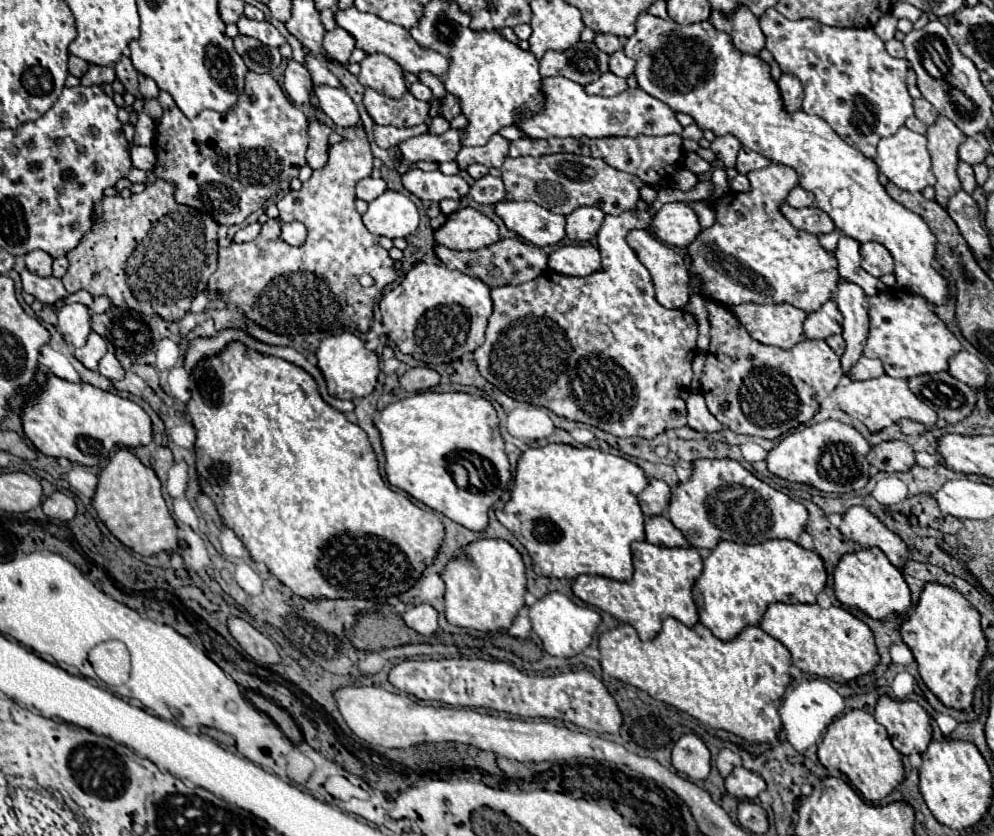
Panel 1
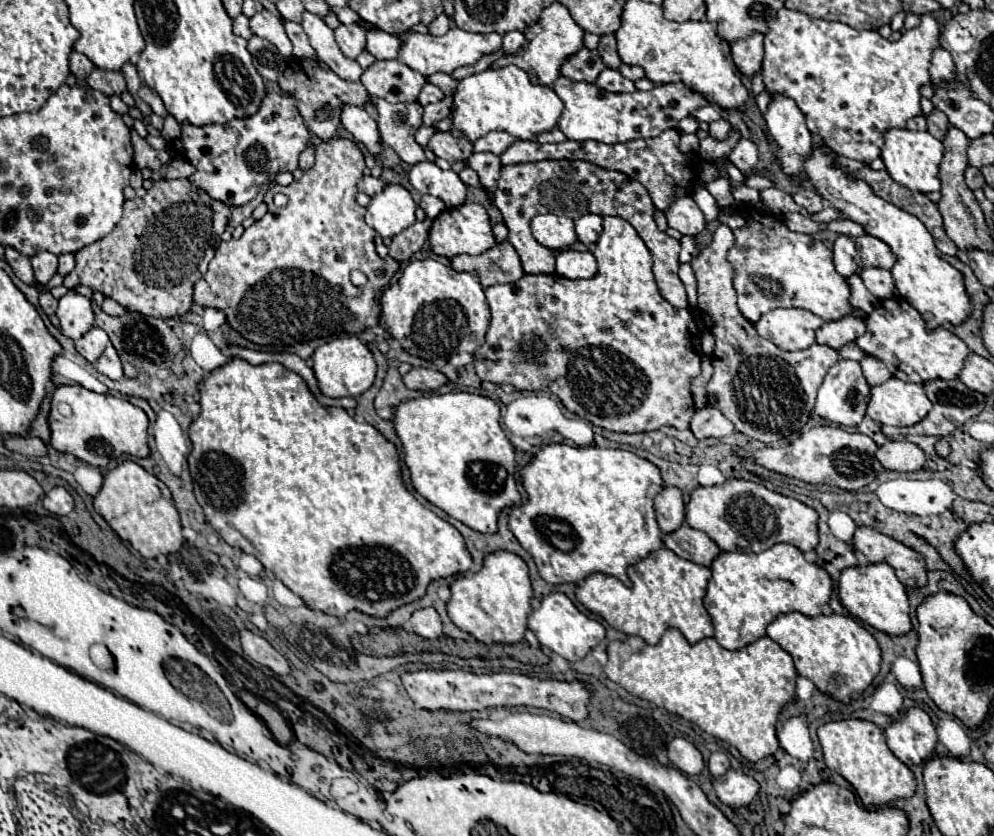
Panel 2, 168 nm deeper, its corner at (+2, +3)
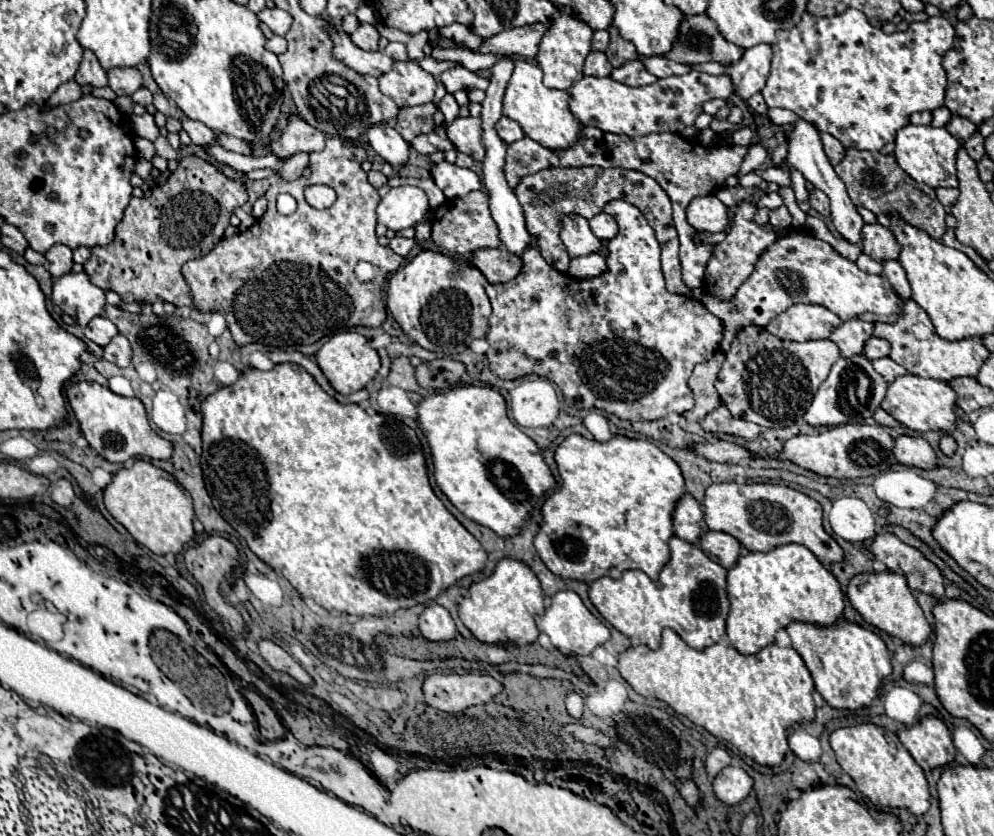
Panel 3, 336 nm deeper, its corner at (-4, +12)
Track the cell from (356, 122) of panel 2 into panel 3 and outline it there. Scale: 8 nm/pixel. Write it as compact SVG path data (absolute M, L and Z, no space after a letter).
M386 122L374 124L366 130L366 136L368 136L370 146L392 166L402 166L408 162L410 146L400 136L400 132L394 130L394 126L390 126Z

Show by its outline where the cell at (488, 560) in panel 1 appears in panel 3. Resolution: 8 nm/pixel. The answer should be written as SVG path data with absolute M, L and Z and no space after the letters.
M502 558L494 572L474 582L460 602L458 614L464 626L486 644L532 644L538 638L534 616L544 612L544 594L530 566L514 558Z

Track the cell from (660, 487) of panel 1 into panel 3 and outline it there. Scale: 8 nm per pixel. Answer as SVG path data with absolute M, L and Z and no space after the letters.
M688 492L682 494L682 498L678 500L674 512L672 512L672 524L674 524L674 534L686 542L696 544L700 540L702 534L702 508L700 504L694 500L694 496L690 496Z

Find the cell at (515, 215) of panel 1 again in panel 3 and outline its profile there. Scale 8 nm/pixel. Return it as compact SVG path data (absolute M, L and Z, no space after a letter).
M578 214L560 218L560 240L572 258L600 250L600 240L592 234L586 218Z

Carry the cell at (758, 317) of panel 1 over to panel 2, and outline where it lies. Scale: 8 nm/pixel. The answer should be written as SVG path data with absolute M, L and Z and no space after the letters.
M774 309L754 325L758 335L784 351L806 349L816 343L816 331L826 321L806 309Z

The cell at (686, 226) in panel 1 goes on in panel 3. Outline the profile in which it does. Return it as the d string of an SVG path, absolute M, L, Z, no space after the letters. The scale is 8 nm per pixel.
M702 196L690 202L686 218L700 232L724 232L728 226L728 208L716 196Z

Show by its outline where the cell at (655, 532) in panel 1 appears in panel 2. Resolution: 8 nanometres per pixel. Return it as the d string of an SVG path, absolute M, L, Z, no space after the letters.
M686 523L674 533L664 535L664 545L672 549L676 555L704 567L710 567L710 563L714 561L714 555L722 553L722 549L706 533L696 531Z

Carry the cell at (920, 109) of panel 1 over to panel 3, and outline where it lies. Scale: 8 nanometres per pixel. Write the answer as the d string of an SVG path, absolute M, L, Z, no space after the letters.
M952 114L950 122L946 124L946 130L948 130L956 140L966 142L966 140L970 138L970 134L972 134L974 130L978 130L978 128L976 128L976 124L970 122L968 118L962 118L962 116L958 116L958 114Z

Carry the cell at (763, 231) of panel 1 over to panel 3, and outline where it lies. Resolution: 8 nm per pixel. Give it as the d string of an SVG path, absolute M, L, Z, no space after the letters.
M790 228L788 234L778 236L778 240L760 254L754 272L738 288L732 302L720 302L712 296L702 298L708 312L720 318L724 326L724 336L720 342L722 352L728 350L740 326L766 326L772 318L798 302L826 306L842 320L860 318L866 322L894 322L900 314L902 298L892 290L892 286L888 286L884 276L858 270L852 260L840 256L828 242L818 240L802 228Z

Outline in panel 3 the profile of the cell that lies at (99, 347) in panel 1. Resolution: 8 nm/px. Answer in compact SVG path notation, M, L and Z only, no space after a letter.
M94 318L88 322L88 326L84 328L84 336L92 342L96 342L98 346L106 346L114 336L118 334L118 328L108 320L108 318Z

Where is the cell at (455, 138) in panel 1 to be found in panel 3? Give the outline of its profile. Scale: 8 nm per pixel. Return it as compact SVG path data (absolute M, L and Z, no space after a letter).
M456 118L454 122L448 124L446 130L446 138L454 144L454 148L458 152L468 154L474 160L482 160L484 158L484 146L480 142L480 134L482 134L482 126L478 118Z

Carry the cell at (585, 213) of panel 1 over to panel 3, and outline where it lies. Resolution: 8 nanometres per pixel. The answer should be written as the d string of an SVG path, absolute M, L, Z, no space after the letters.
M600 212L600 214L592 216L592 218L588 220L588 224L590 224L594 236L598 236L600 240L610 240L610 238L614 238L614 236L616 236L616 230L618 230L616 220L614 220L610 214L606 214L606 212Z

